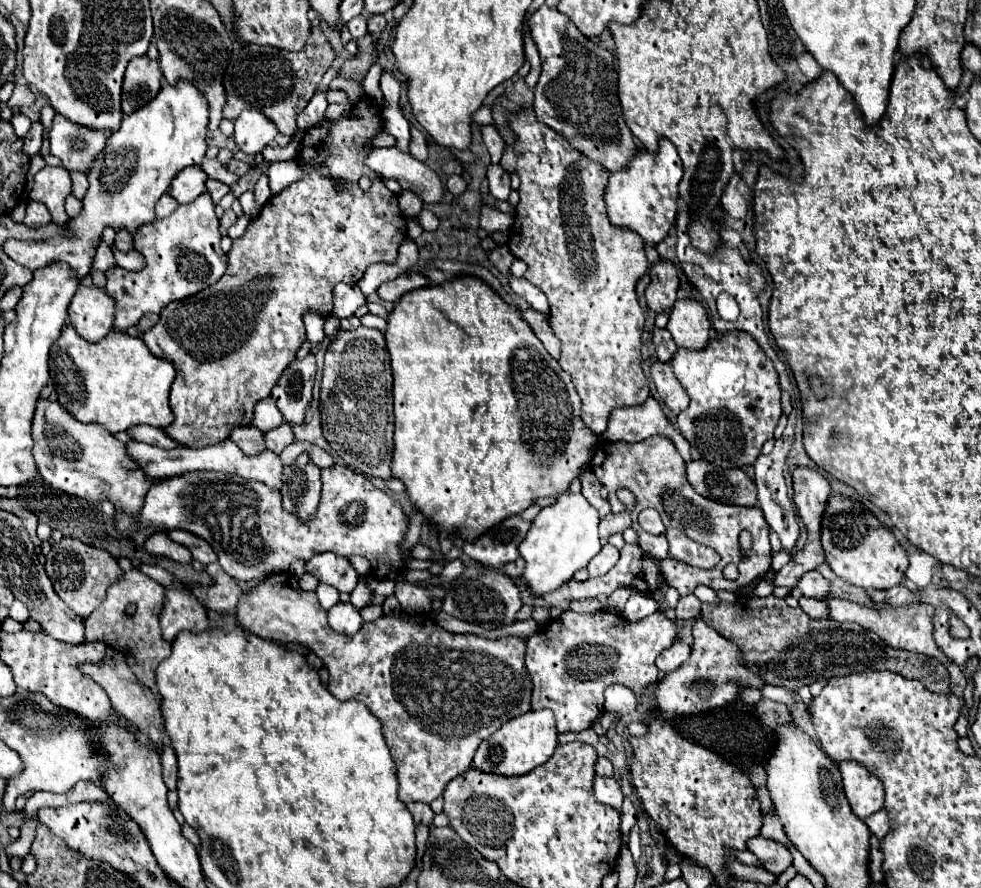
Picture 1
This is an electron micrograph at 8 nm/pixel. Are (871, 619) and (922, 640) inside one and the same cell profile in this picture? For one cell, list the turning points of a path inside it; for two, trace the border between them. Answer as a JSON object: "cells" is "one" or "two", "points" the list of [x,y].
{"cells":"one","points":[[895,634]]}

